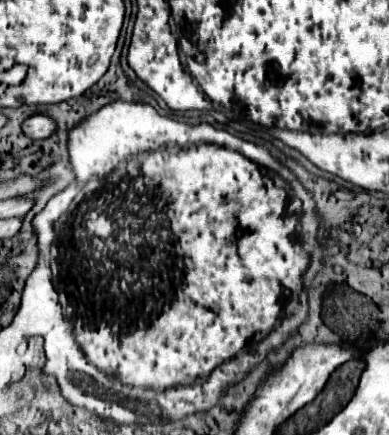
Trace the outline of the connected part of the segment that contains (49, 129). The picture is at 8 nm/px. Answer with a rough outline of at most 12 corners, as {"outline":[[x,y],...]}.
{"outline":[[44,114],[22,122],[22,132],[34,140],[48,138],[56,124]]}

